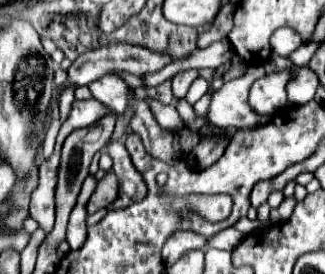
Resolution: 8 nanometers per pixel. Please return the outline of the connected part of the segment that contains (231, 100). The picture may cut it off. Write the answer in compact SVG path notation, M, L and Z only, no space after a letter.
M255 64L255 66L249 66L241 78L225 82L225 86L213 94L213 100L207 112L209 120L215 126L237 128L237 130L255 128L267 122L269 116L257 114L247 102L251 84L261 76L265 76L265 68L261 64Z

